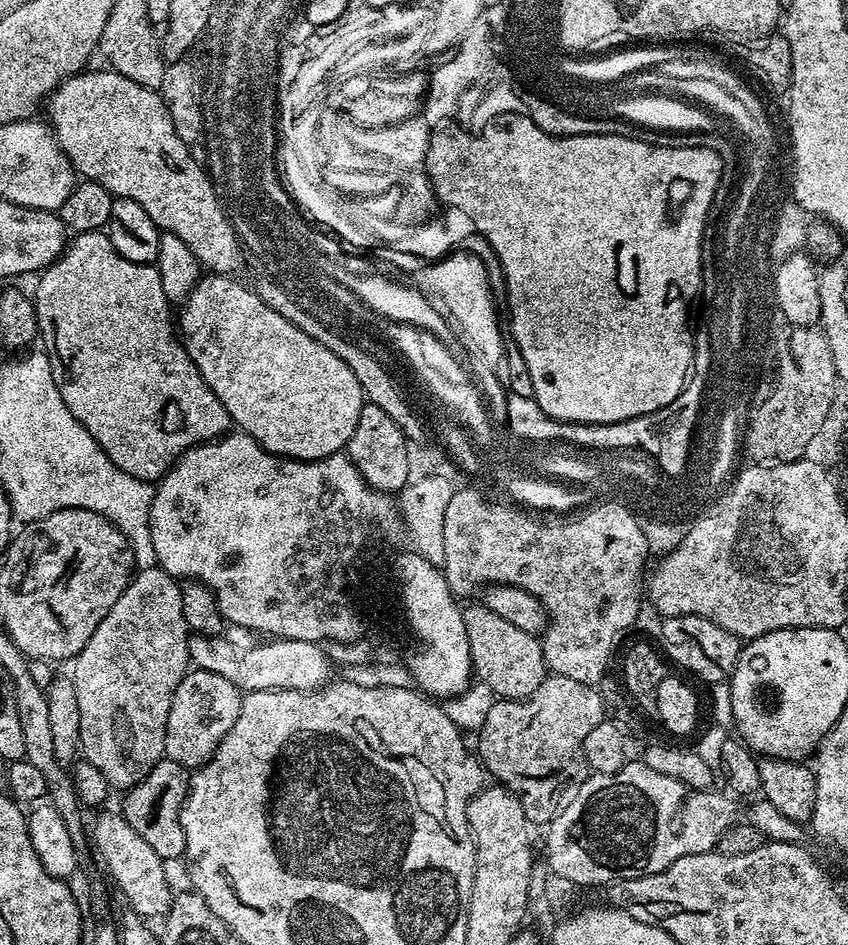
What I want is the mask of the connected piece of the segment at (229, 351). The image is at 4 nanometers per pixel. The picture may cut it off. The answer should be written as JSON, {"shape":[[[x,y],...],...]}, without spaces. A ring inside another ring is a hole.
{"shape":[[[205,275],[179,309],[178,332],[189,358],[222,406],[226,406],[233,425],[268,452],[294,460],[324,460],[347,449],[354,426],[358,426],[358,414],[362,414],[366,403],[354,370],[338,354],[282,318],[253,289],[251,292],[232,276]]]}

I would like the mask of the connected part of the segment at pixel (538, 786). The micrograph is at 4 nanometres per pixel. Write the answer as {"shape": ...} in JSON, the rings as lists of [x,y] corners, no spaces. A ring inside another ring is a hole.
{"shape":[[[548,674],[545,675],[542,686],[538,686],[538,690],[534,690],[534,694],[530,694],[526,699],[505,700],[500,698],[490,706],[490,712],[478,731],[478,737],[480,737],[478,759],[483,771],[487,775],[489,772],[496,779],[493,781],[499,787],[507,788],[519,798],[529,825],[551,825],[558,811],[558,804],[555,804],[555,800],[560,787],[579,768],[582,768],[586,734],[590,734],[590,730],[594,730],[594,726],[598,726],[606,716],[604,700],[596,691],[597,689],[591,684],[574,682],[574,678]]]}

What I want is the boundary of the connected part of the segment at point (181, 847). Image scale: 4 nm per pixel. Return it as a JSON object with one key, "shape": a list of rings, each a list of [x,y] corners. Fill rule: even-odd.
{"shape":[[[163,758],[140,782],[123,793],[122,813],[126,822],[165,862],[179,861],[186,850],[186,834],[180,821],[180,811],[188,797],[189,779],[189,773],[181,764]]]}

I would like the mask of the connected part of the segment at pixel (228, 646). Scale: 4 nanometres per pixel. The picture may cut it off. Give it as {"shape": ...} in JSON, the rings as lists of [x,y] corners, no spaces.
{"shape":[[[199,634],[189,635],[188,659],[201,672],[210,674],[222,674],[222,678],[234,682],[241,693],[247,694],[258,690],[274,690],[285,688],[286,690],[298,690],[299,692],[315,692],[329,683],[332,672],[332,664],[328,656],[323,652],[319,643],[310,640],[281,640],[279,638],[269,639],[268,644],[256,644],[253,648],[243,648],[232,640],[227,640],[227,635],[217,634],[214,636],[201,636]]]}

